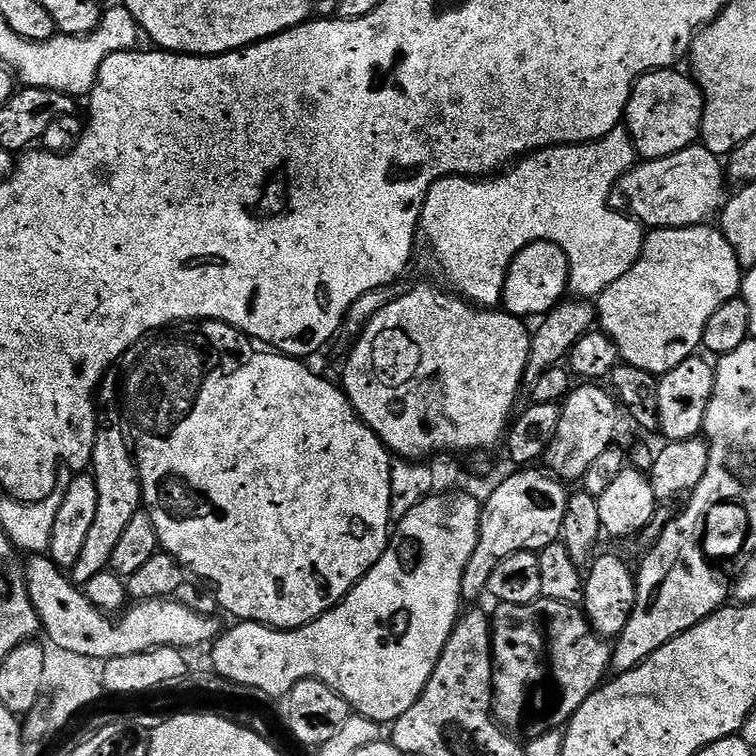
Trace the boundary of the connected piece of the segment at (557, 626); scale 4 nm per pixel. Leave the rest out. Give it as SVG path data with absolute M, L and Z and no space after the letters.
M549 603L547 607L548 609L543 609L542 612L548 637L546 664L550 669L551 679L552 676L556 679L560 701L556 708L544 708L541 712L535 706L526 707L520 712L499 712L494 717L496 723L512 734L528 732L527 735L533 737L546 734L551 728L563 729L578 710L580 703L590 698L590 694L594 694L596 689L605 683L612 666L613 645L592 629L588 617L579 607L553 603Z

